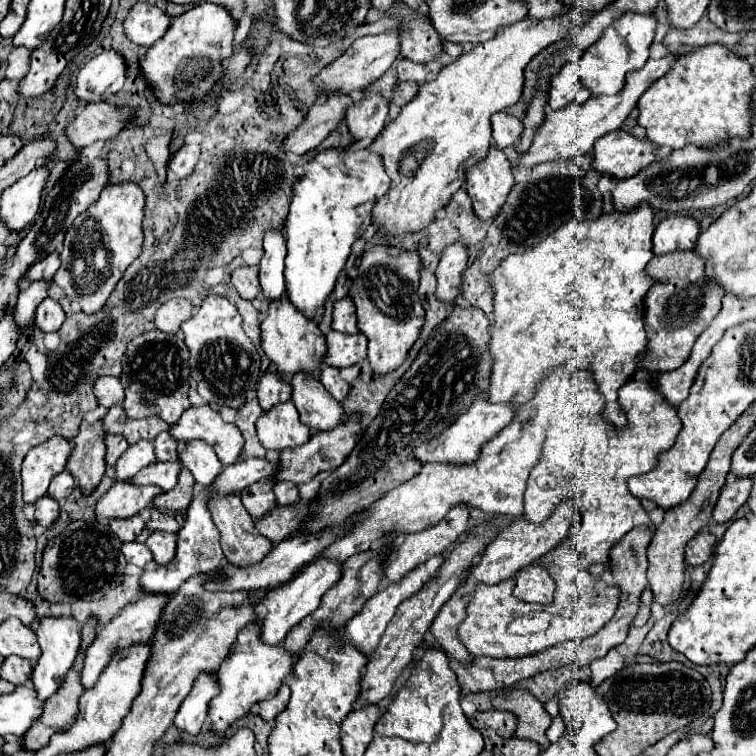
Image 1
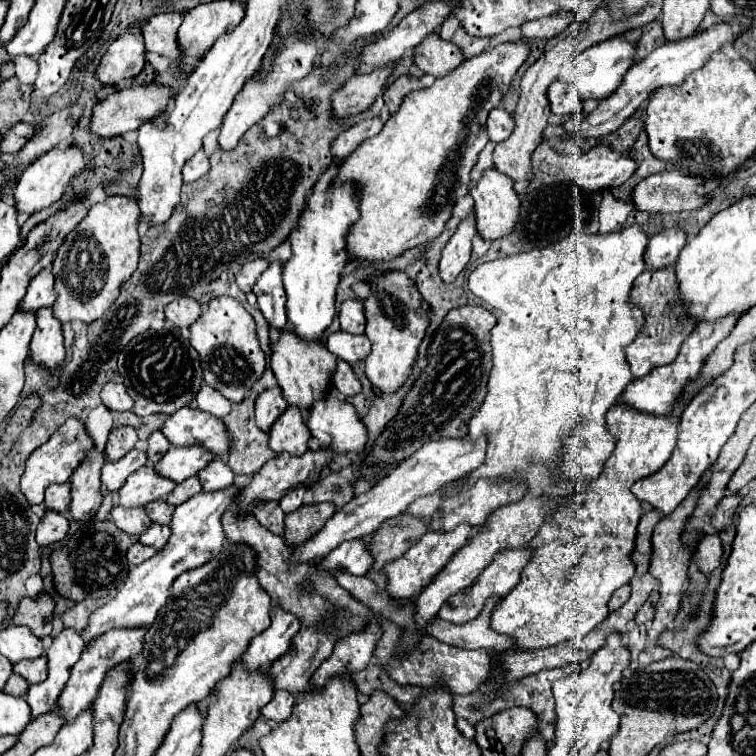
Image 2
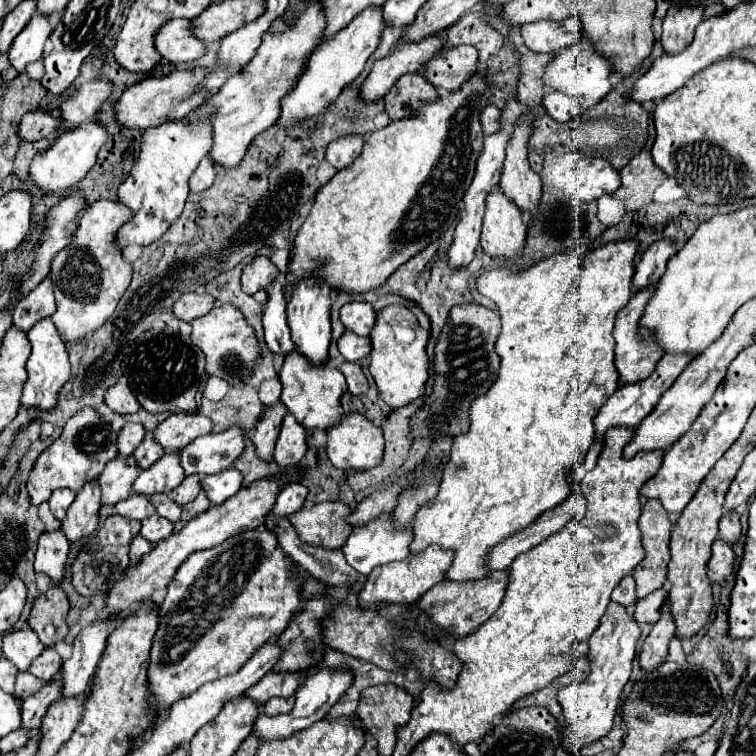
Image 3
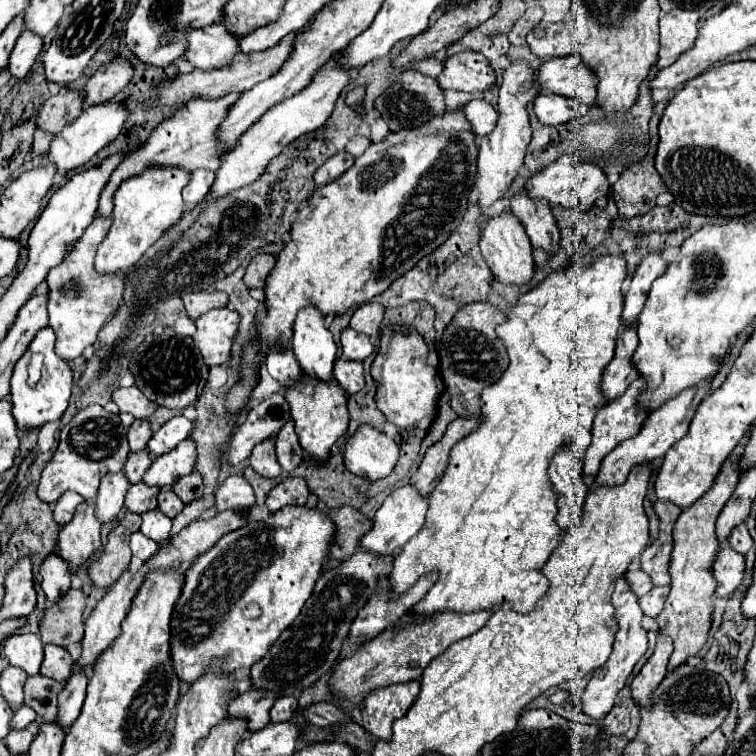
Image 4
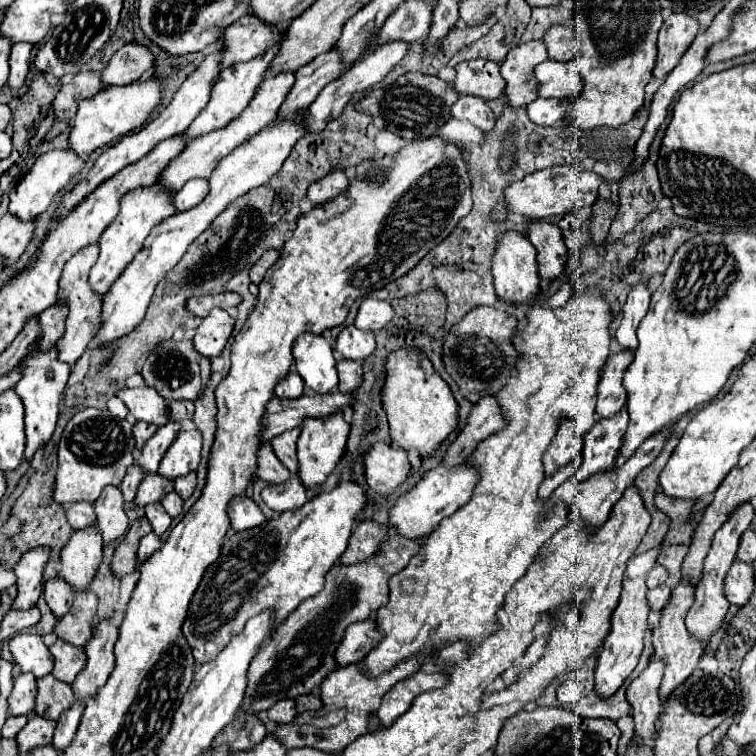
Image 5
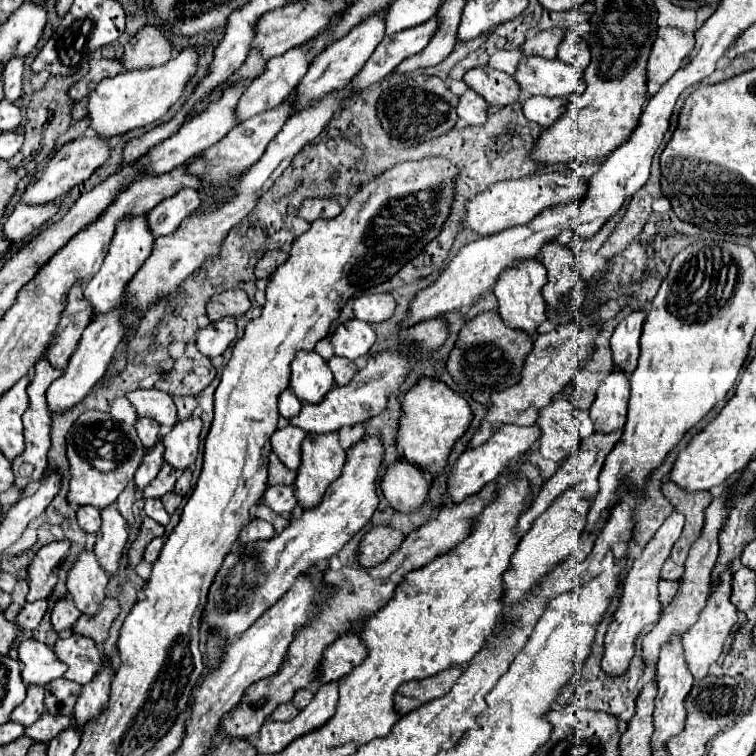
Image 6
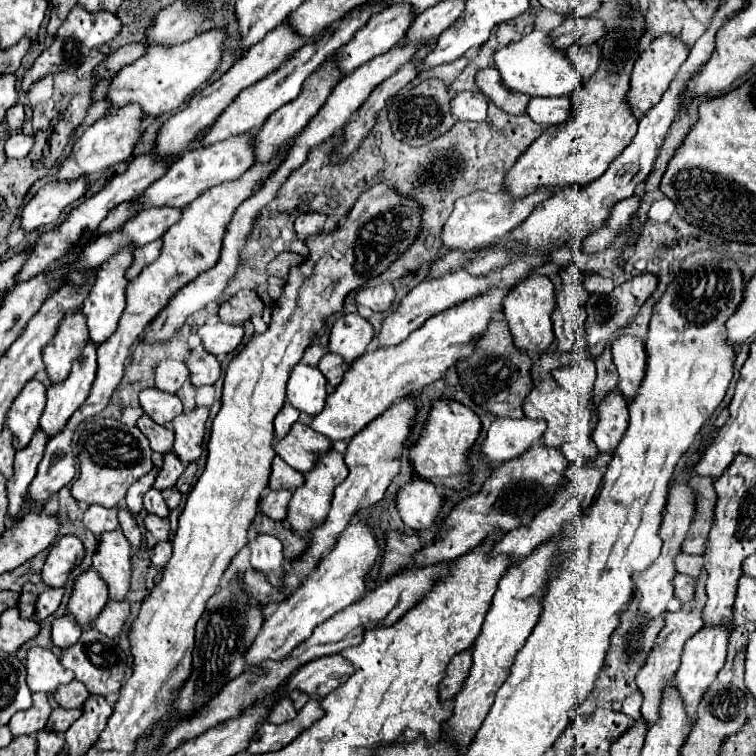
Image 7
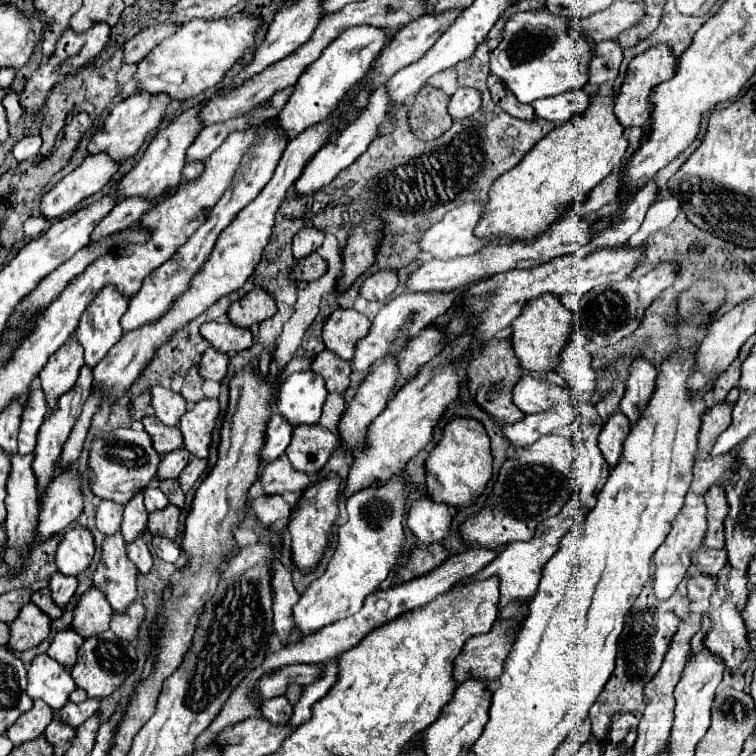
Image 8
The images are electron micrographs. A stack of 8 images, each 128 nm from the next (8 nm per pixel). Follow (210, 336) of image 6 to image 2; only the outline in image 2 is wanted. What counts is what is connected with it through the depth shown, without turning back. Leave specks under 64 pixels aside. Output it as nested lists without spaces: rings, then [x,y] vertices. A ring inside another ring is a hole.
[[[220,296],[208,302],[206,310],[190,326],[190,344],[200,354],[204,382],[230,402],[244,400],[252,384],[264,372],[266,360],[256,338],[254,318],[232,296]]]

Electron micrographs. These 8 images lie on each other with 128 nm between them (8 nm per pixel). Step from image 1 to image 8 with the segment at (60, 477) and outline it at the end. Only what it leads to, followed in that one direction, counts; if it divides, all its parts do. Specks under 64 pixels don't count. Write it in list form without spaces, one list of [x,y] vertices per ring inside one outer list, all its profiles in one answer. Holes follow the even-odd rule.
[[[102,500],[98,506],[96,506],[96,528],[110,536],[110,534],[116,534],[120,530],[120,524],[122,524],[122,506],[116,504],[116,502],[110,502],[110,500]]]

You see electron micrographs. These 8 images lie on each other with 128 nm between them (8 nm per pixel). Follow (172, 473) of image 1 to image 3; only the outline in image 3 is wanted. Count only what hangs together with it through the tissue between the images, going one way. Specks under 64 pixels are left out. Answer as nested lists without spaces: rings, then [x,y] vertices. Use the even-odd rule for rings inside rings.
[[[230,428],[220,434],[206,434],[192,440],[180,454],[180,466],[184,474],[216,474],[234,464],[234,460],[244,450],[244,432],[240,428]]]

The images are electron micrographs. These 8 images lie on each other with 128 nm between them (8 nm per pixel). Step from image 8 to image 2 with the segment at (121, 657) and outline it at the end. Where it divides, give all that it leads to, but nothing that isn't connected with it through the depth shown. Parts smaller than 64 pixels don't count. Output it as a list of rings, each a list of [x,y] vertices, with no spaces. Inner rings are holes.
[[[40,656],[36,660],[20,660],[12,666],[12,672],[18,676],[24,676],[28,684],[38,684],[46,680],[46,658]]]

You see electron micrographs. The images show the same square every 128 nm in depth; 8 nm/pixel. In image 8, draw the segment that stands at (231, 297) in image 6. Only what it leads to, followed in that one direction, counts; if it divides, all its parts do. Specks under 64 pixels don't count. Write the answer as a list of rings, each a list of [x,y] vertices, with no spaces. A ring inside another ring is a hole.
[[[260,288],[250,290],[240,300],[232,302],[228,308],[228,318],[236,326],[250,328],[252,324],[260,324],[276,314],[276,302],[274,298]]]

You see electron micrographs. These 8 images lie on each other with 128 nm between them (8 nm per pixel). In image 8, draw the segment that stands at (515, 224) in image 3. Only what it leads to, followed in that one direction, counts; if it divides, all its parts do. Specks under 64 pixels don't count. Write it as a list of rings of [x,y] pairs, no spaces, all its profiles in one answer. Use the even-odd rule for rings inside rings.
[[[540,296],[524,304],[520,316],[512,322],[512,346],[524,370],[550,372],[558,364],[558,356],[572,336],[572,314],[560,304],[556,296]]]

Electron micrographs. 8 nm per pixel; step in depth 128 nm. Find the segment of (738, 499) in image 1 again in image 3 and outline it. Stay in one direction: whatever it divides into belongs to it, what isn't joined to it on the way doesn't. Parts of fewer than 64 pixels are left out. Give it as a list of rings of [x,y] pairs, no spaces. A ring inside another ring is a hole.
[[[726,512],[720,518],[720,538],[726,542],[736,542],[740,536],[740,518],[736,512]]]

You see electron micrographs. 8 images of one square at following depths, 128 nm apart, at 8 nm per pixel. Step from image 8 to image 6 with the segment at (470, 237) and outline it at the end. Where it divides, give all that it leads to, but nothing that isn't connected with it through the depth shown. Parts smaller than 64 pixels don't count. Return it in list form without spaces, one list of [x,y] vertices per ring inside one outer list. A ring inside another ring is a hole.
[[[570,168],[566,170],[542,170],[536,172],[532,176],[526,178],[518,178],[518,180],[506,180],[506,182],[498,182],[492,184],[488,190],[480,192],[478,196],[474,196],[466,208],[466,216],[462,226],[466,230],[474,230],[482,236],[486,234],[494,234],[512,226],[520,226],[530,222],[534,216],[538,216],[542,210],[550,208],[550,206],[558,206],[558,204],[572,204],[572,202],[580,202],[584,198],[584,192],[588,188],[588,180],[580,178],[576,172],[572,172]]]

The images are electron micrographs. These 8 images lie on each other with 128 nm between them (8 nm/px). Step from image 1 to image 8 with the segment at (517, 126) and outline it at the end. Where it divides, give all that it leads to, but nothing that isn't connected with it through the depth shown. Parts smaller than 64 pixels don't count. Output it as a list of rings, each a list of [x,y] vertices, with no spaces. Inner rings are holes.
[[[458,88],[452,98],[448,112],[454,120],[464,120],[472,114],[476,114],[482,108],[482,96],[474,88]]]

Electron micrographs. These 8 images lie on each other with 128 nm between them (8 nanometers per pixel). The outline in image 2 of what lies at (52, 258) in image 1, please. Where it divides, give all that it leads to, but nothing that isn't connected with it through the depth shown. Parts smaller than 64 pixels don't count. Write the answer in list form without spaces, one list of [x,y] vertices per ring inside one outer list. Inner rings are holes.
[[[52,266],[40,270],[28,284],[28,292],[20,304],[22,310],[36,312],[42,306],[52,306],[56,300],[54,292],[54,276],[52,276]]]

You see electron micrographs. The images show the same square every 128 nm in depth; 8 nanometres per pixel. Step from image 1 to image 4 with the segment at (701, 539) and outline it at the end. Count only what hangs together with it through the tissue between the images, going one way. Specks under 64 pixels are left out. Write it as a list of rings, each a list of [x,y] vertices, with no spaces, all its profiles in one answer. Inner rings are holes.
[[[724,546],[716,554],[714,578],[718,582],[716,596],[730,598],[734,594],[734,590],[740,586],[742,578],[744,578],[744,556],[738,554],[738,552],[732,552],[732,548]]]

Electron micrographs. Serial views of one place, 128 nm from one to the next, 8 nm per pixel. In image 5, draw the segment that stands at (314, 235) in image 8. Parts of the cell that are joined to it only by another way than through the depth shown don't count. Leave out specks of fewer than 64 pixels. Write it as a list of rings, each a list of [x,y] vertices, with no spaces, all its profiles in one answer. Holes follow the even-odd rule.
[[[336,168],[336,172],[330,172],[328,176],[316,180],[310,184],[308,188],[308,198],[312,200],[312,204],[324,204],[332,198],[336,198],[340,192],[344,192],[348,186],[348,178],[344,168]]]

